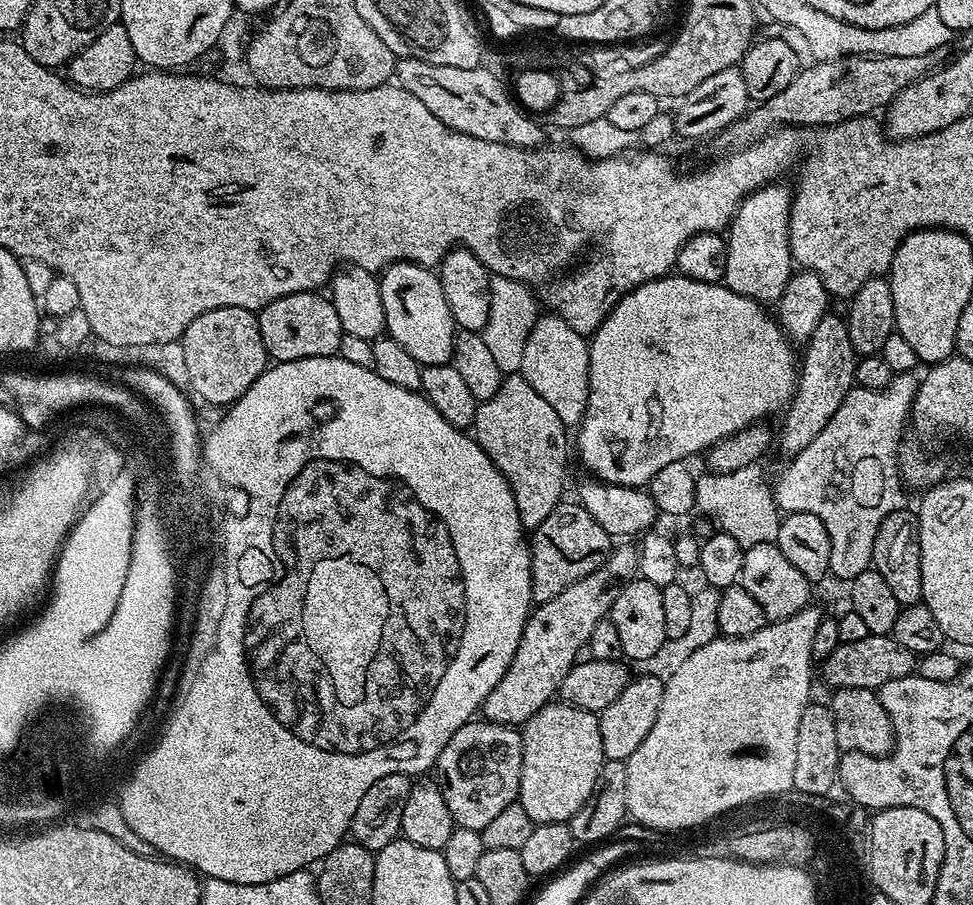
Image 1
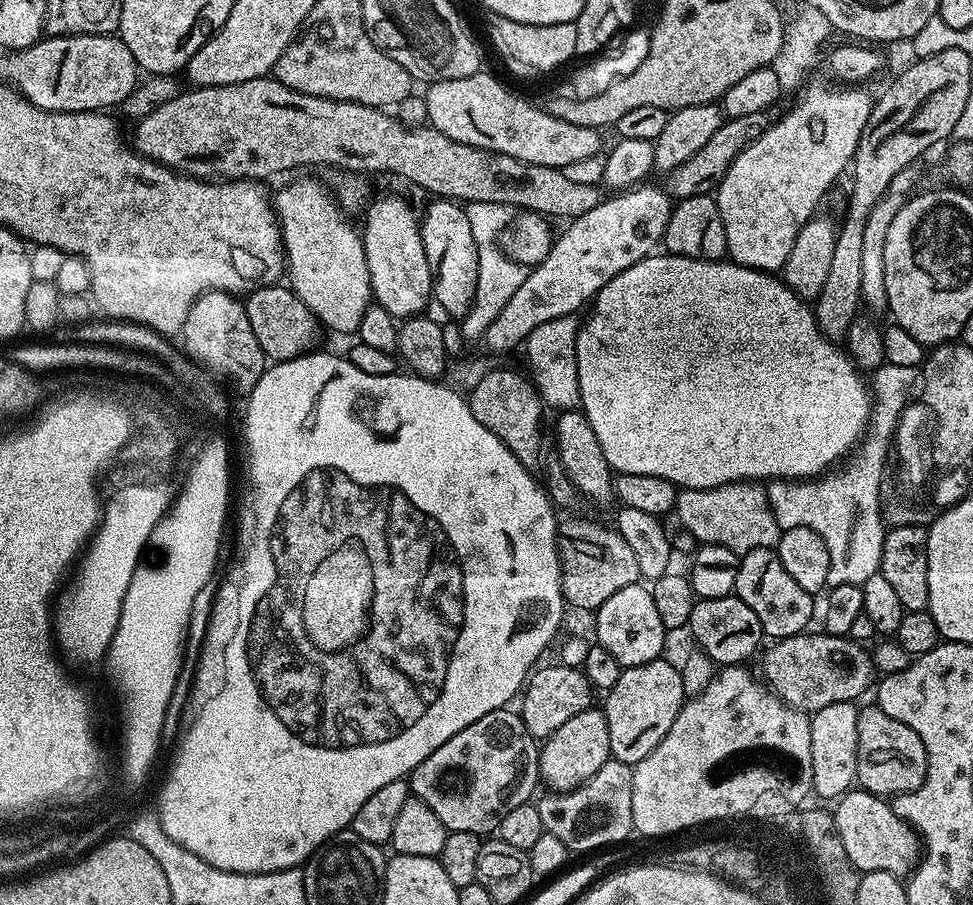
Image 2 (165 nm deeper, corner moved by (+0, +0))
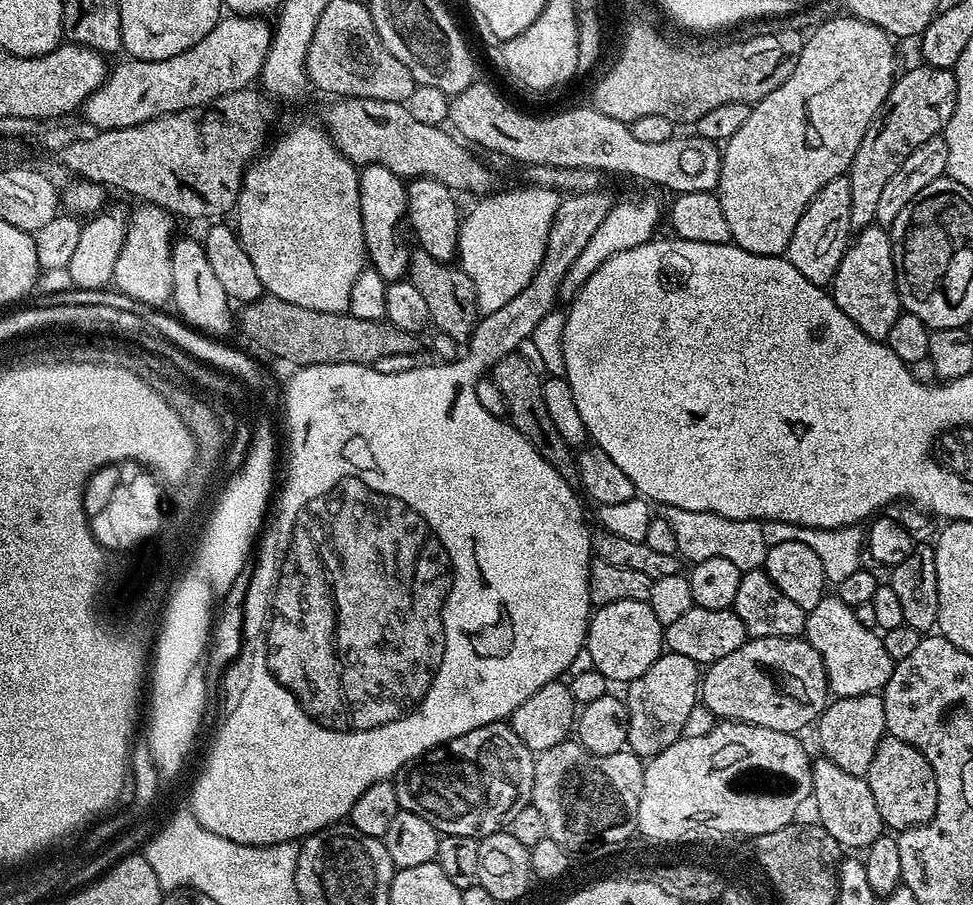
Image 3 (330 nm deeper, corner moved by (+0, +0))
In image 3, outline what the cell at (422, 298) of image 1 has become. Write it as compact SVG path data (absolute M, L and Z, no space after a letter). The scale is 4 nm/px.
M377 164L363 165L359 173L362 234L366 242L367 263L374 270L378 270L384 280L391 282L405 279L410 255L409 237L406 235L408 190L405 181L398 174L394 174L394 170L386 170L386 166Z

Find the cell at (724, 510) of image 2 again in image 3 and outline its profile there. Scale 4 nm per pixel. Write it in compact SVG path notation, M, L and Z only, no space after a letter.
M669 504L659 505L656 514L670 528L677 553L689 563L722 557L737 565L741 573L763 567L769 546L763 537L762 522L759 520L723 518L712 511L684 510Z

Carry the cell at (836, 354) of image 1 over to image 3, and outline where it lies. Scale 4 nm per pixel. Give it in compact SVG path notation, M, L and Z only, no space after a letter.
M918 64L918 67L893 81L886 102L863 135L846 173L850 182L850 222L853 231L875 223L883 187L918 146L935 139L944 130L953 116L956 98L956 76L951 69Z

